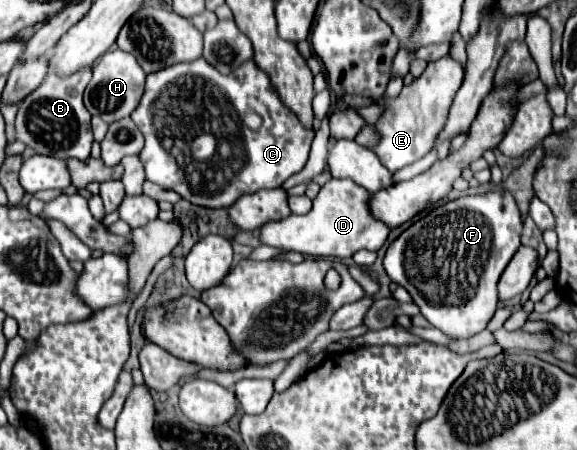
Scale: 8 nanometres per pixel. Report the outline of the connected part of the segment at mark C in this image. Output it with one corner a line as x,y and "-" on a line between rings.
203,57
155,71
147,75
145,93
131,119
145,137
139,159
143,161
147,181
179,193
193,205
211,209
231,207
245,193
281,187
283,181
305,167
315,137
313,129
307,129
293,113
287,113
271,79
255,61
245,61
229,75
221,75

